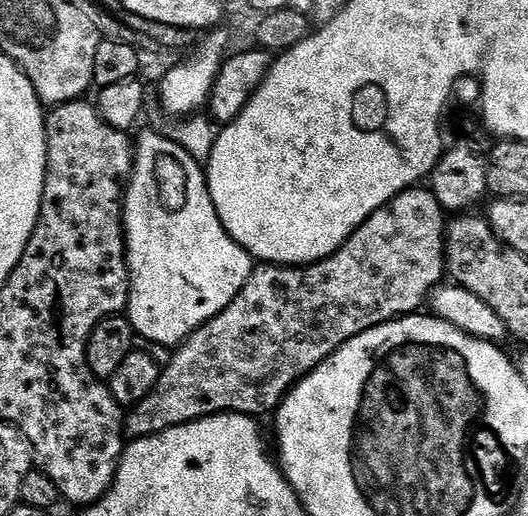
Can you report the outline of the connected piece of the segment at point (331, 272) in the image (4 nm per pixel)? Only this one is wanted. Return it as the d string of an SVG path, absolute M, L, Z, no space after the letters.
M430 187L406 188L401 194L394 196L388 204L384 204L383 207L376 210L357 231L351 233L350 238L333 255L327 256L324 260L319 260L315 264L308 264L306 267L280 266L268 263L256 267L245 282L245 286L241 286L237 298L233 298L233 302L229 302L229 306L225 306L225 310L221 310L221 314L217 314L206 324L199 325L192 336L187 337L182 344L170 353L170 356L172 355L171 361L162 365L159 381L151 394L143 399L141 403L126 409L123 421L123 431L126 439L133 441L146 436L156 436L156 434L167 428L188 424L201 419L202 416L215 416L218 412L240 412L242 416L252 418L259 418L262 412L274 413L283 397L291 391L291 387L302 380L304 376L308 376L322 360L332 356L345 342L349 342L354 336L369 330L373 326L385 323L386 320L397 320L400 316L410 316L418 313L422 300L424 303L429 294L435 288L440 287L445 280L445 219L443 220L443 217L445 217L445 211L431 192Z

